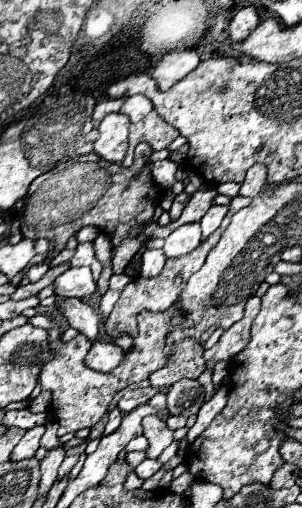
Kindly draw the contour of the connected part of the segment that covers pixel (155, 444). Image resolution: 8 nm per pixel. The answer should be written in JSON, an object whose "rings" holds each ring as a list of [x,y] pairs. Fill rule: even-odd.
{"rings":[[[145,416],[143,428],[145,428],[143,436],[149,440],[147,458],[157,460],[163,454],[163,450],[173,442],[173,430],[169,430],[165,420],[161,420],[157,416]]]}

